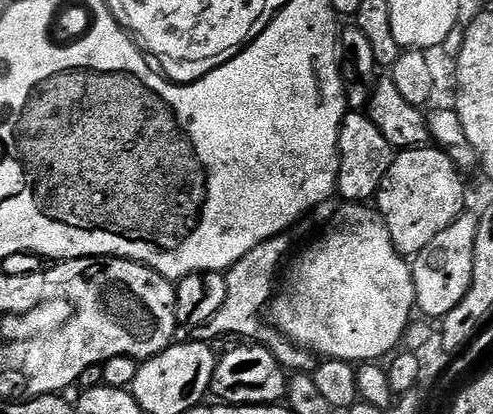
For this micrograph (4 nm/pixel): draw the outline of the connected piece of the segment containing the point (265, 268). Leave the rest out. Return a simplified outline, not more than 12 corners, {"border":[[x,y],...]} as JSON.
{"border":[[286,236],[249,251],[226,270],[221,311],[190,330],[193,341],[254,339],[292,374],[320,358],[293,345],[264,316]]}

